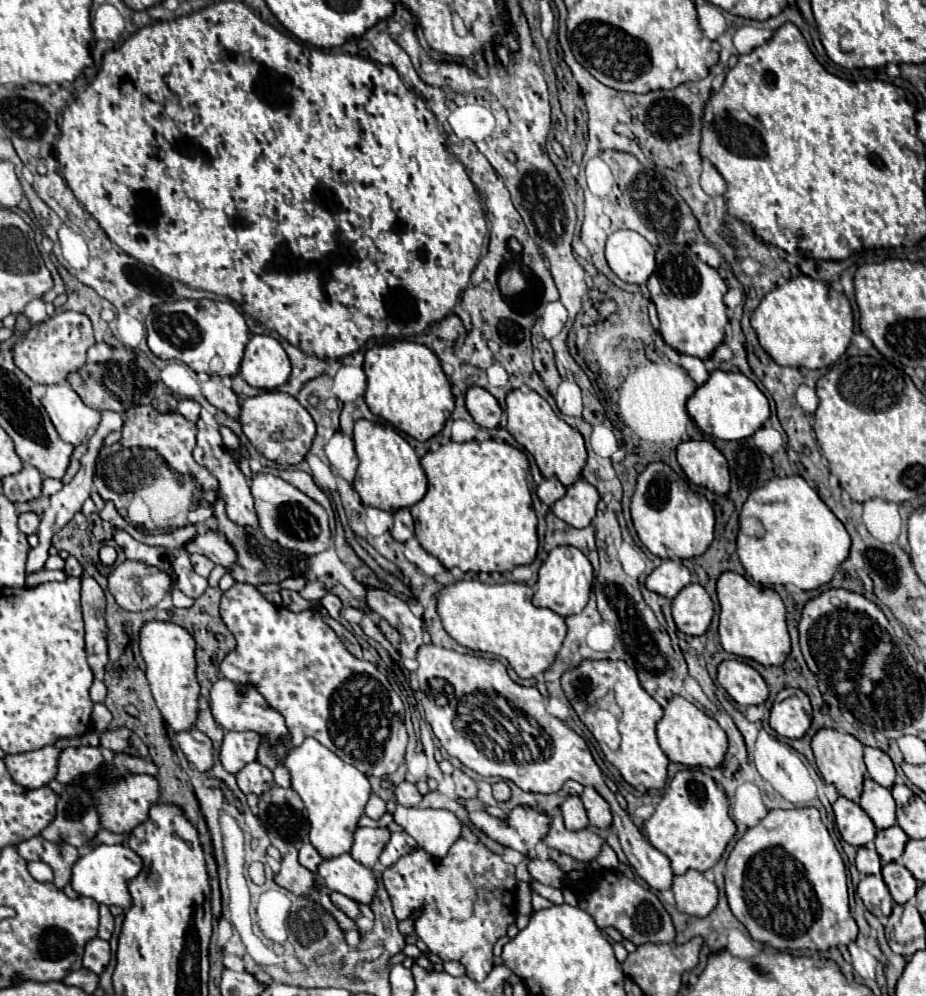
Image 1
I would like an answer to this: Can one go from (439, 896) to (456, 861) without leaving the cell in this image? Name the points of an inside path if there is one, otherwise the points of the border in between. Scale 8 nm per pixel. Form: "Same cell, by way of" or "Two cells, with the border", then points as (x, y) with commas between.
Same cell, by way of (445, 877)

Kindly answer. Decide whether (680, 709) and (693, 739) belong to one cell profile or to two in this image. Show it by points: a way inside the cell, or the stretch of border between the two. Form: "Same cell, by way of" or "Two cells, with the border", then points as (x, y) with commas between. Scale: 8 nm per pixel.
Same cell, by way of (696, 738)

